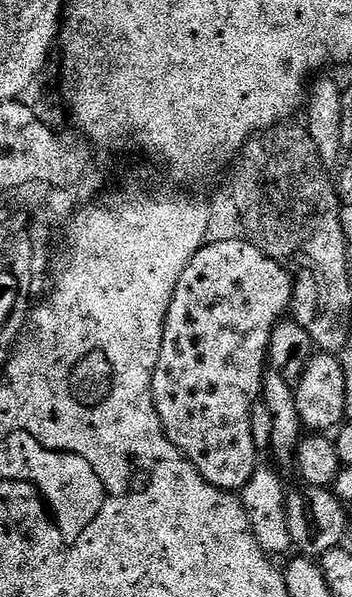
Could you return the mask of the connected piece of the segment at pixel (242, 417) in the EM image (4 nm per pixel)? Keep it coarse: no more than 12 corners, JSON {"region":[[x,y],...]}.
{"region":[[240,238],[180,269],[152,365],[207,482],[257,465],[249,411],[294,297]]}

